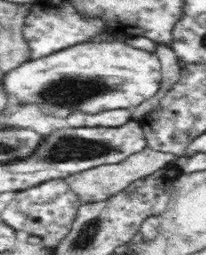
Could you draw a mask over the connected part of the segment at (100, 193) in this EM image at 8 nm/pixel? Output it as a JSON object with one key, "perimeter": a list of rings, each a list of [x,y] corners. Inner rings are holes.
{"perimeter":[[[145,148],[141,152],[131,154],[129,158],[125,158],[121,164],[103,164],[99,168],[93,168],[89,172],[79,172],[77,176],[67,176],[65,182],[71,186],[71,190],[79,196],[81,204],[99,204],[99,202],[107,202],[111,198],[115,198],[115,194],[123,192],[129,184],[143,180],[147,176],[153,176],[155,172],[175,164],[179,160],[177,154],[169,154],[169,152],[155,152],[151,148]]]}

